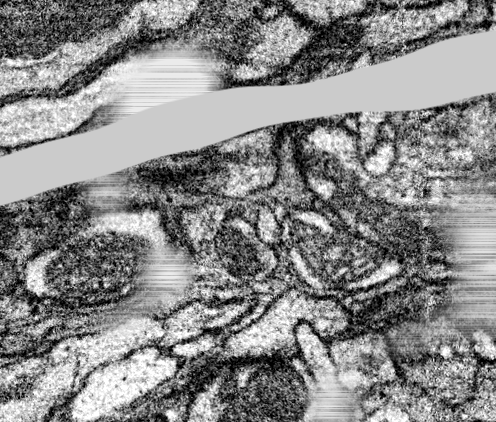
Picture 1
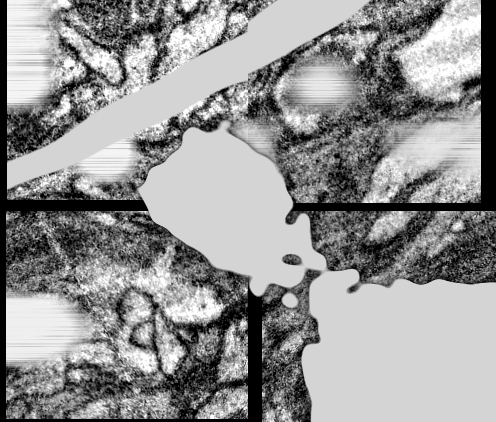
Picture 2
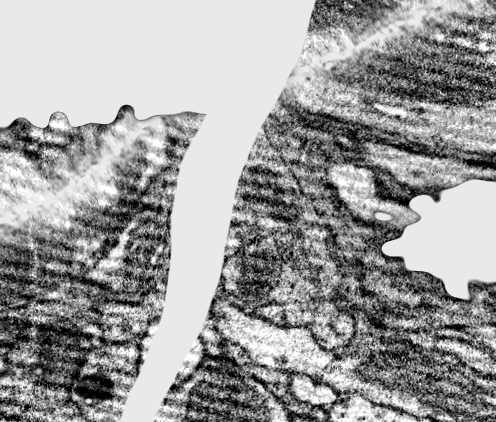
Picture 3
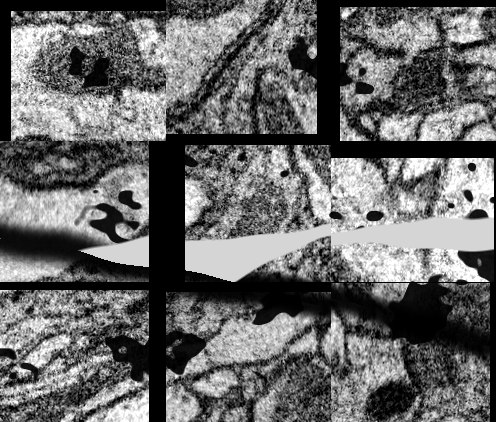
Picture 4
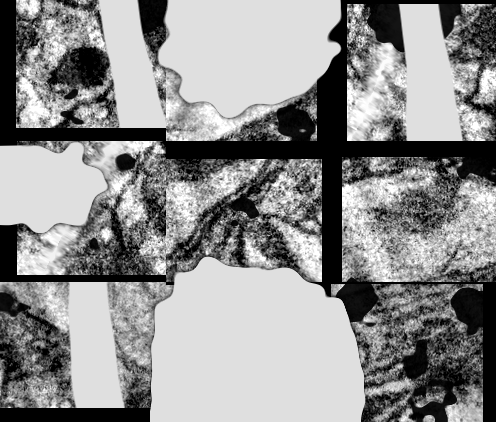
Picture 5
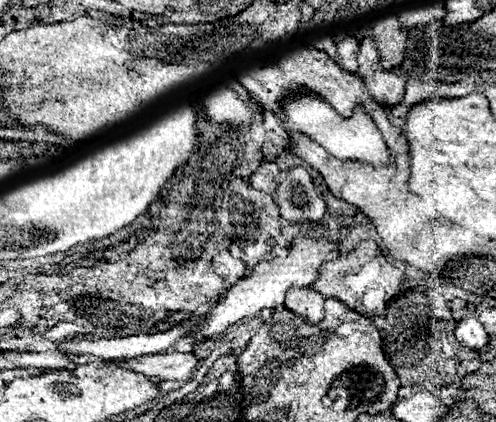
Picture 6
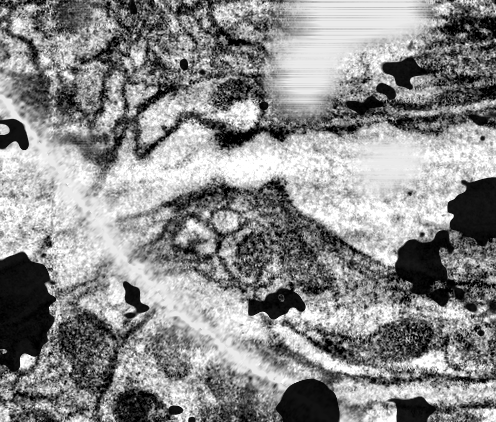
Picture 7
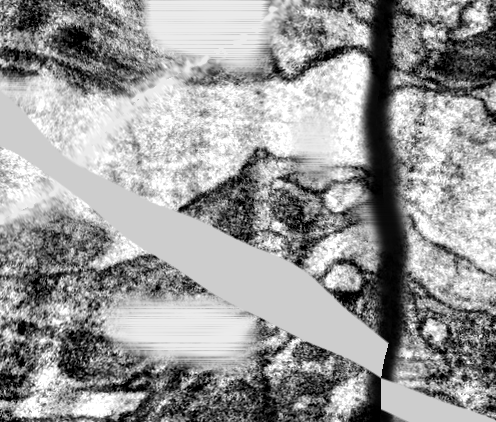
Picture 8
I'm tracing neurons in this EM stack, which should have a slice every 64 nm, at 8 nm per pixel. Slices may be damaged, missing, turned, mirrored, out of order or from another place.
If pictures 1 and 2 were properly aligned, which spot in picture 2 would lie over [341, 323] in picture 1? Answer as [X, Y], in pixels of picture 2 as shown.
[81, 92]

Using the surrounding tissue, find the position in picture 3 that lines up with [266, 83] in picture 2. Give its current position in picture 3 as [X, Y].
[348, 309]

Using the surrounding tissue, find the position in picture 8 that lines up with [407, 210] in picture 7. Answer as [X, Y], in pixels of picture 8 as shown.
[117, 173]

